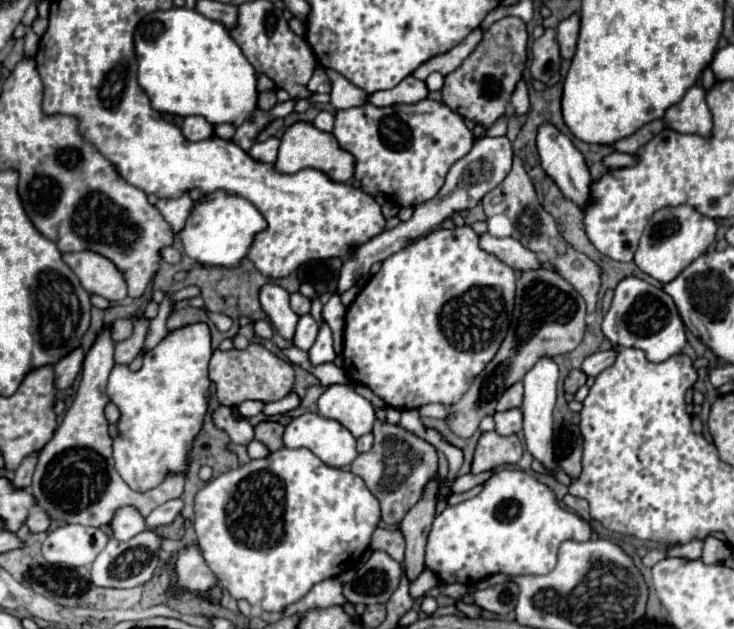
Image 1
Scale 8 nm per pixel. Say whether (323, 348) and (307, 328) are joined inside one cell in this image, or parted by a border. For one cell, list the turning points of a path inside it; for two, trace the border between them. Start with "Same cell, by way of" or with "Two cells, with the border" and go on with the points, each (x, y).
Two cells, with the border (308, 351), (311, 349), (311, 346), (313, 346), (315, 340), (317, 339), (320, 325)

